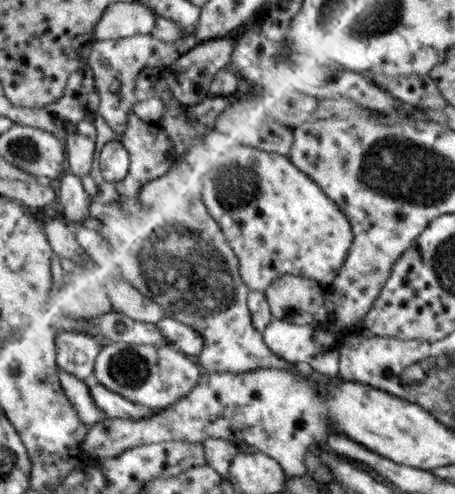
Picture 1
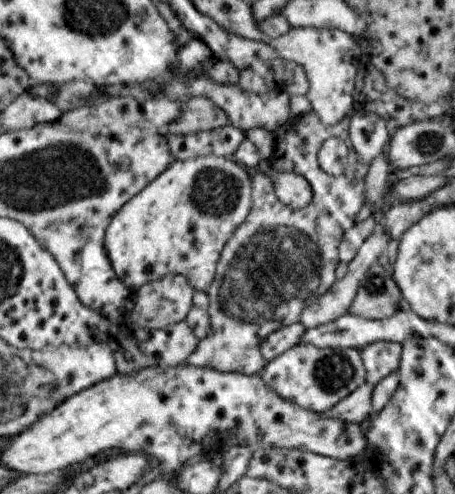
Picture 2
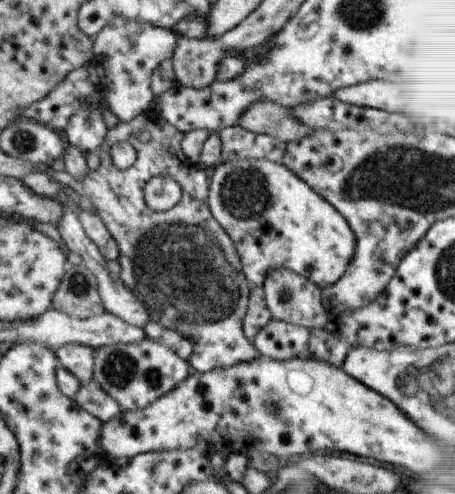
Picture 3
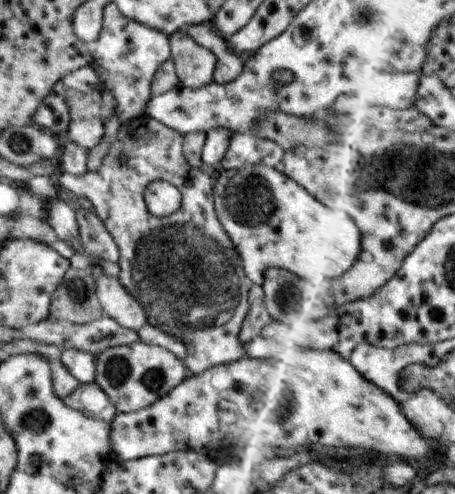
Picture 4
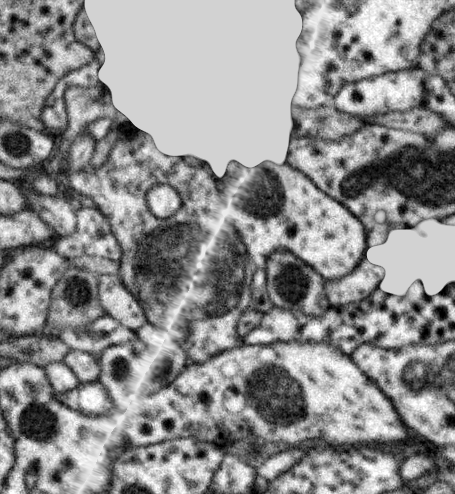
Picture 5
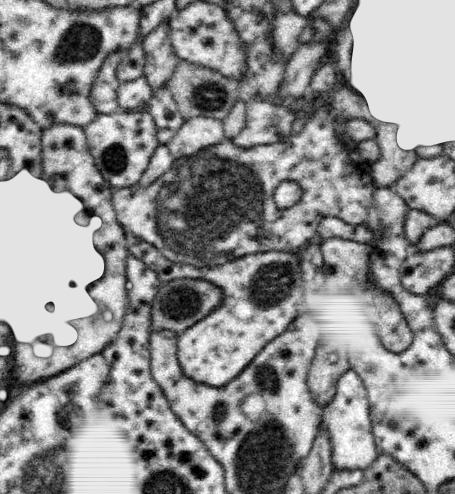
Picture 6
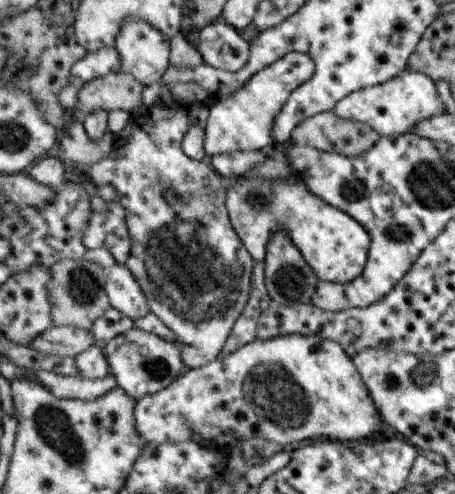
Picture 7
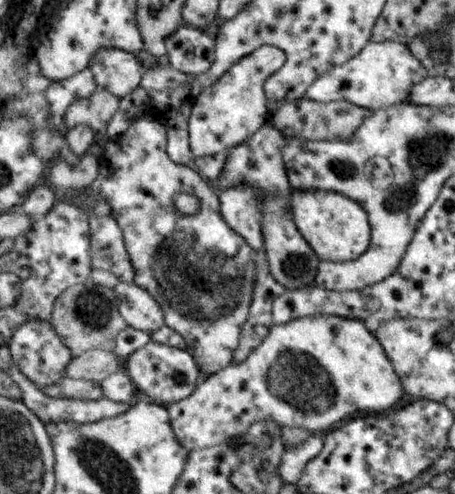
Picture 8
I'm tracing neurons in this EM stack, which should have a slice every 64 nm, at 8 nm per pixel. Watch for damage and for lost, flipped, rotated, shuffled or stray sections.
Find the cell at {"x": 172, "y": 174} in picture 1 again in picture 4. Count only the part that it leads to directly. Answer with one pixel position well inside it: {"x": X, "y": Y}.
{"x": 162, "y": 199}

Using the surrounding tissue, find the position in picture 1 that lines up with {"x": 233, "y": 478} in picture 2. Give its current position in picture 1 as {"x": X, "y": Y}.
{"x": 226, "y": 473}

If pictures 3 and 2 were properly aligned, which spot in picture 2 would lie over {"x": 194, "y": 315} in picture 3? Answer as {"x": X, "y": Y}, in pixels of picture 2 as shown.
{"x": 260, "y": 315}

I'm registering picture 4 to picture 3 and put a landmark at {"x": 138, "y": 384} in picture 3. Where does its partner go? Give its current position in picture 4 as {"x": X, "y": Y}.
{"x": 136, "y": 389}

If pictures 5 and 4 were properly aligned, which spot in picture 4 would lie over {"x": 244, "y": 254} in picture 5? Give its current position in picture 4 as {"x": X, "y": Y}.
{"x": 240, "y": 265}

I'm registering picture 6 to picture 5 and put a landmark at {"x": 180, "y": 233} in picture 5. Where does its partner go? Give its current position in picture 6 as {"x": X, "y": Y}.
{"x": 254, "y": 205}

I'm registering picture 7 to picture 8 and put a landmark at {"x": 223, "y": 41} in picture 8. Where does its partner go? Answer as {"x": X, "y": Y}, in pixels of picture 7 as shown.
{"x": 259, "y": 43}

